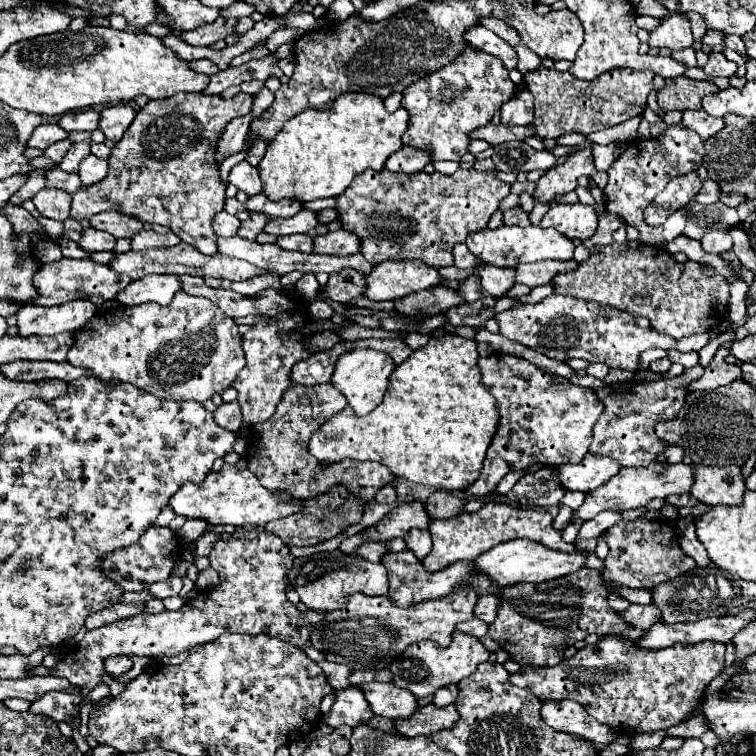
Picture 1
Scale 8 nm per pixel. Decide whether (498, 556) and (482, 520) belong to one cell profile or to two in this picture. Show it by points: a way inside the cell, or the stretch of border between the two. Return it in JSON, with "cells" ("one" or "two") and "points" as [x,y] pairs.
{"cells":"two","points":[[474,561],[480,557],[480,554],[485,554],[494,546],[502,544],[502,542],[522,538],[532,539],[553,550]]}

